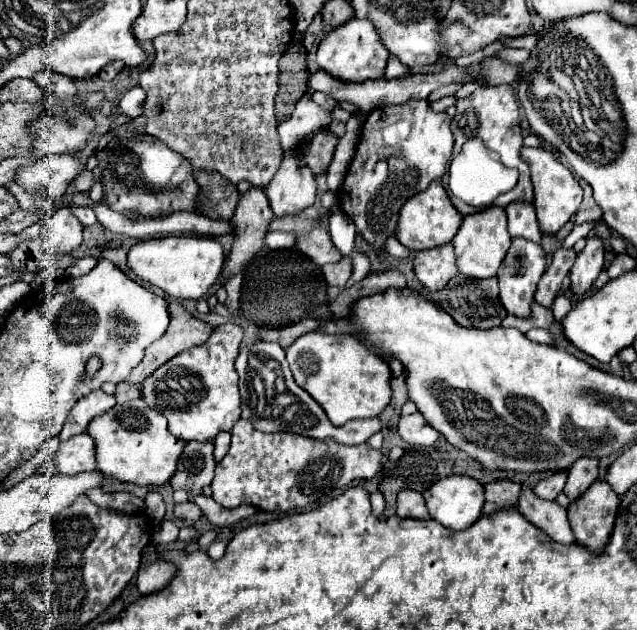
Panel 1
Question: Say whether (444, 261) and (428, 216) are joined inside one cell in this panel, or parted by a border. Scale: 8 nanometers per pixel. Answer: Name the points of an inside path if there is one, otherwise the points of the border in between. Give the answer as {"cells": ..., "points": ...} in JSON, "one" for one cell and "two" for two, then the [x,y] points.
{"cells":"two","points":[[412,253],[416,251],[423,251],[426,249],[433,249],[434,247],[441,247],[442,245],[446,245],[446,243],[452,242]]}

